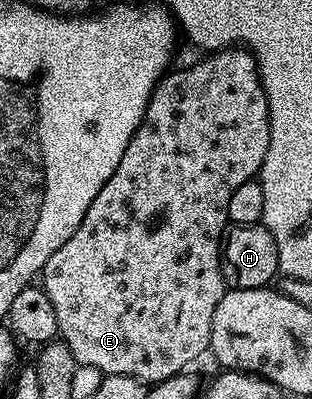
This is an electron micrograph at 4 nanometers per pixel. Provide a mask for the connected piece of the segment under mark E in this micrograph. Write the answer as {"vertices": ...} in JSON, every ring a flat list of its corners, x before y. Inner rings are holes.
{"vertices":[[218,49,202,57,205,58,195,62,190,69,170,72,161,78,151,95,141,126,135,131,131,143,127,143,127,151,123,151,119,167,115,167,115,175,107,179,103,191,95,195,95,203,87,207,87,215,83,215,83,223,79,223,75,235,71,235,71,239,67,239,67,243,47,259,43,270,43,288,55,307,60,340,70,349,78,366,98,369,101,375,123,375,134,377,136,381,156,383,186,372,196,357,206,356,211,339,211,319,215,315,215,307,219,307,219,299,227,292,221,274,221,242,230,224,227,203,231,203,231,195,236,189,260,174,261,164,269,150,269,100,257,74,257,60,248,49]]}

